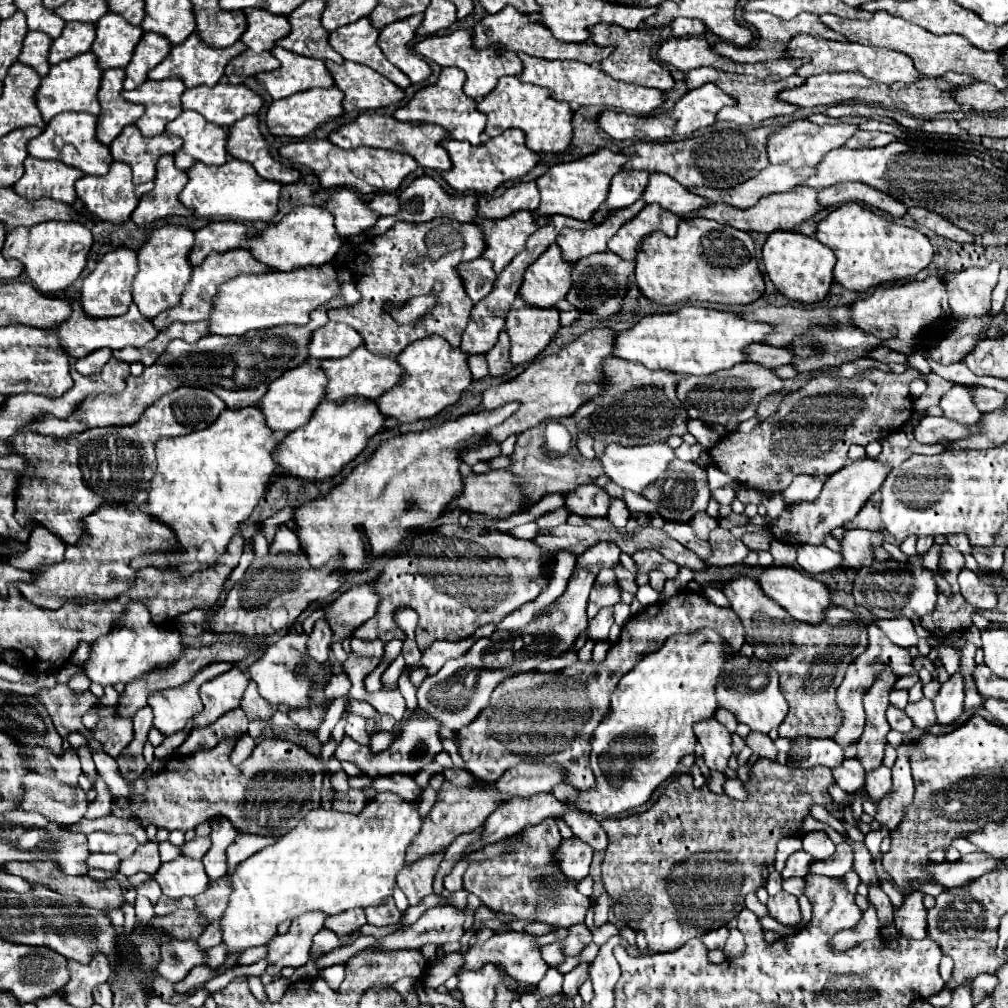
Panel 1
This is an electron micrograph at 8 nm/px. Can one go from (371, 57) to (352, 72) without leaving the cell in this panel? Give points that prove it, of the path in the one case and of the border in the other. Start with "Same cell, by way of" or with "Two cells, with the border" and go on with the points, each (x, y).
Two cells, with the border (345, 60), (370, 67), (370, 69), (383, 75), (386, 79), (400, 87), (400, 89), (404, 90)

